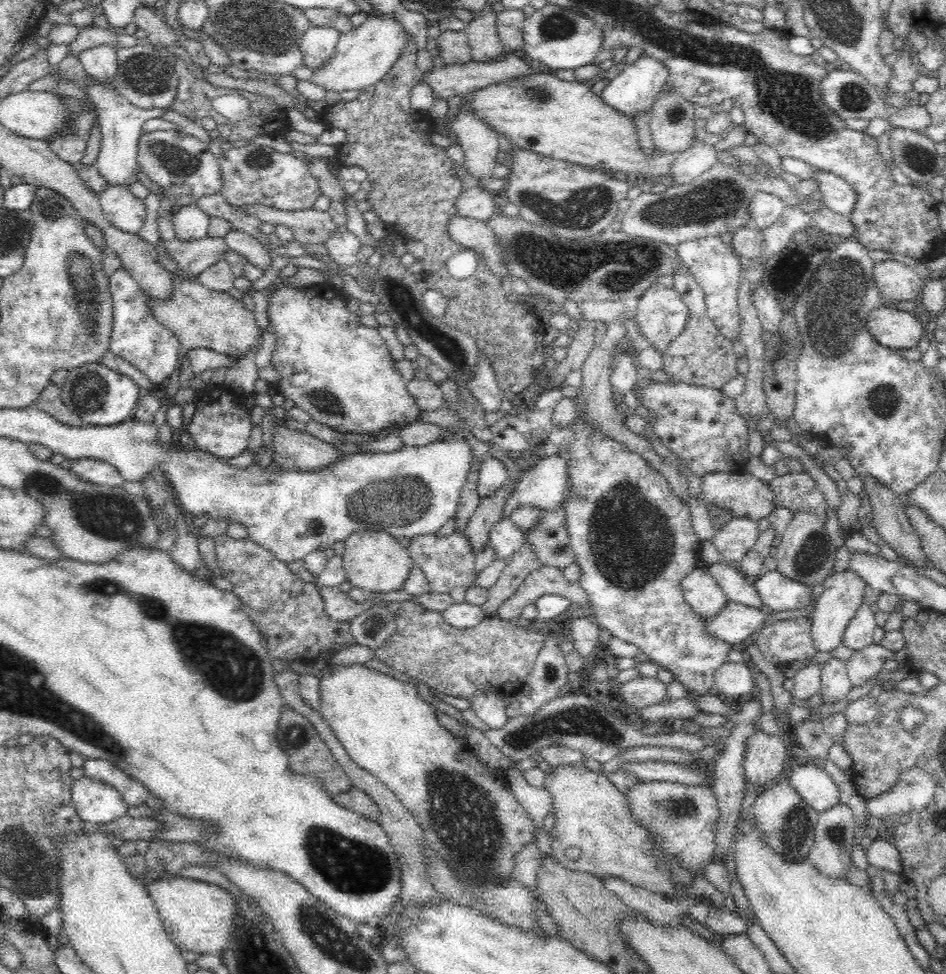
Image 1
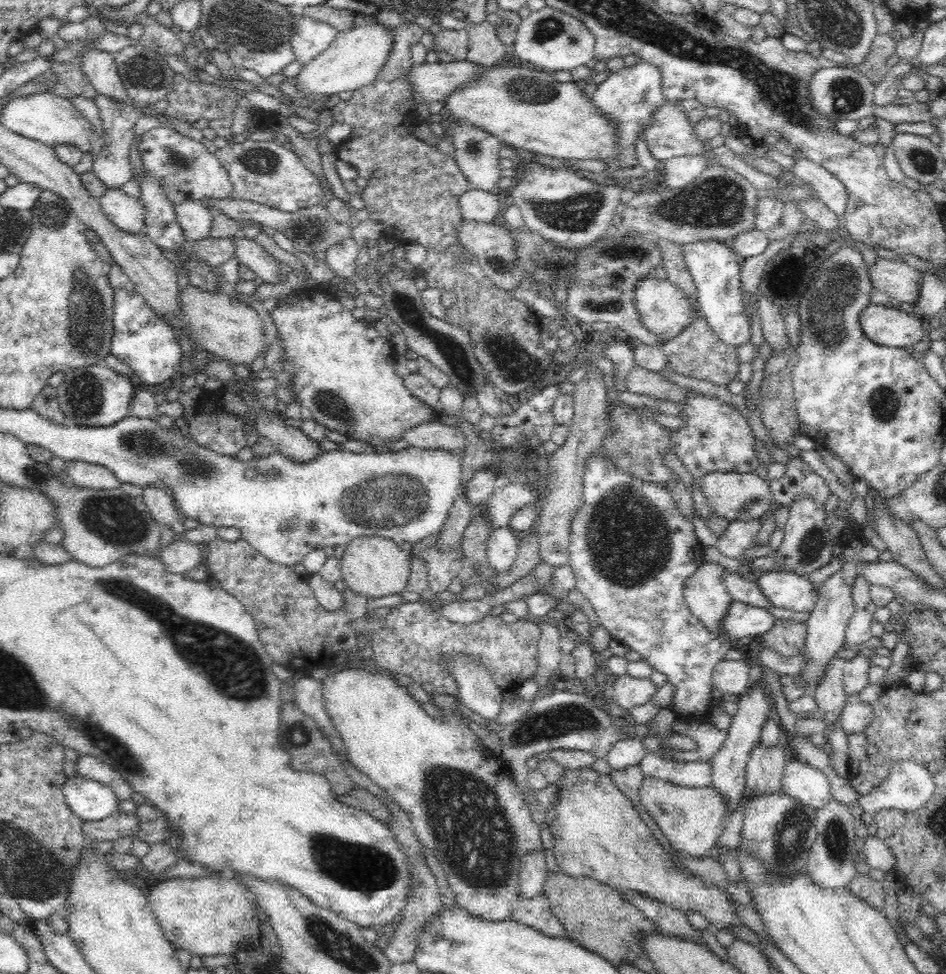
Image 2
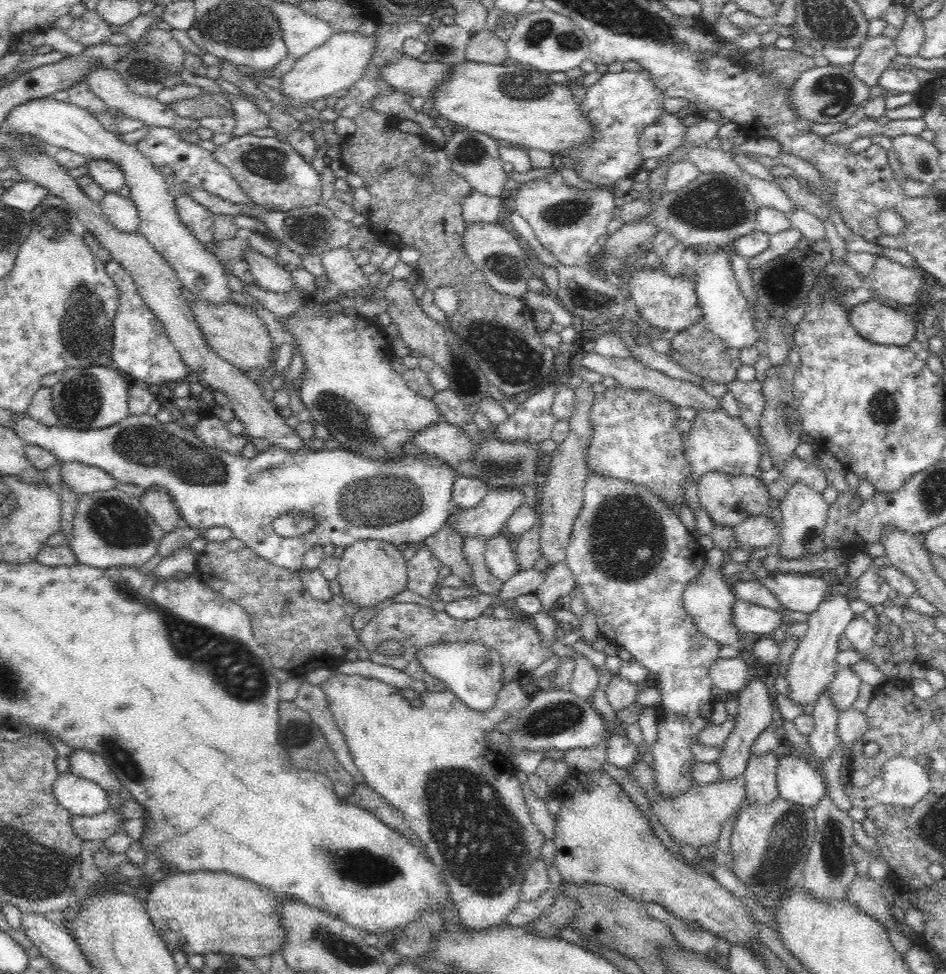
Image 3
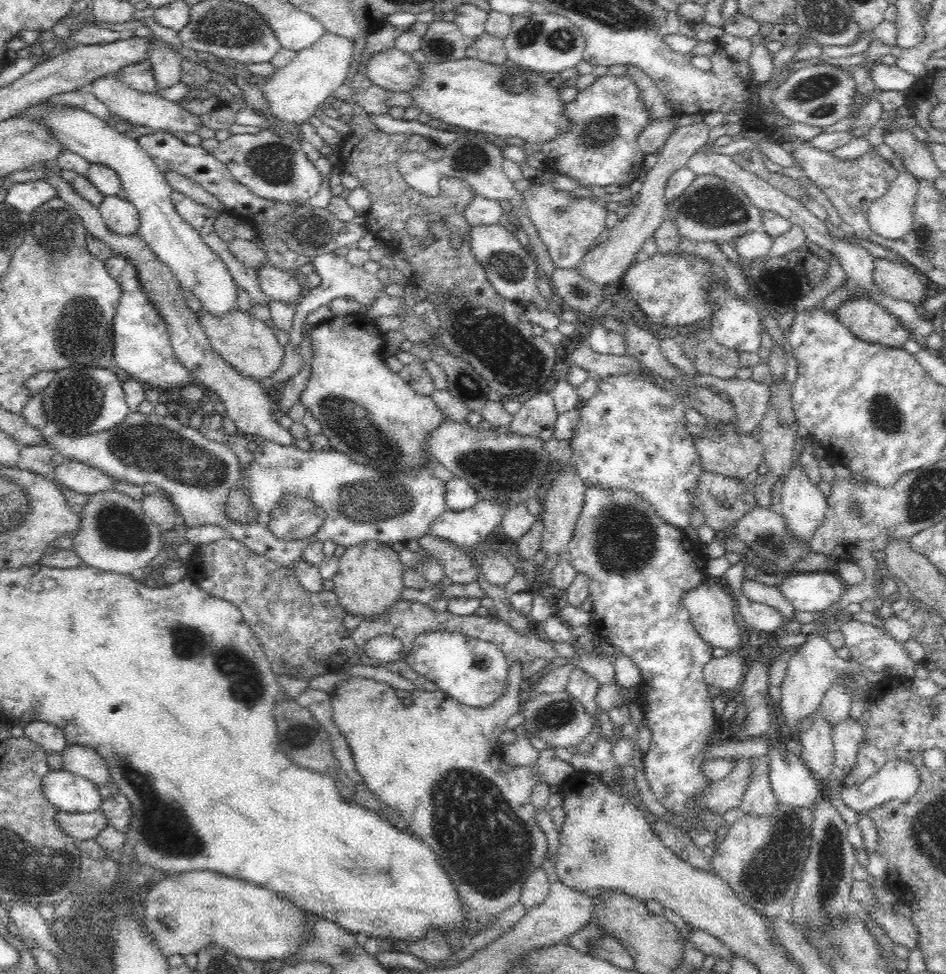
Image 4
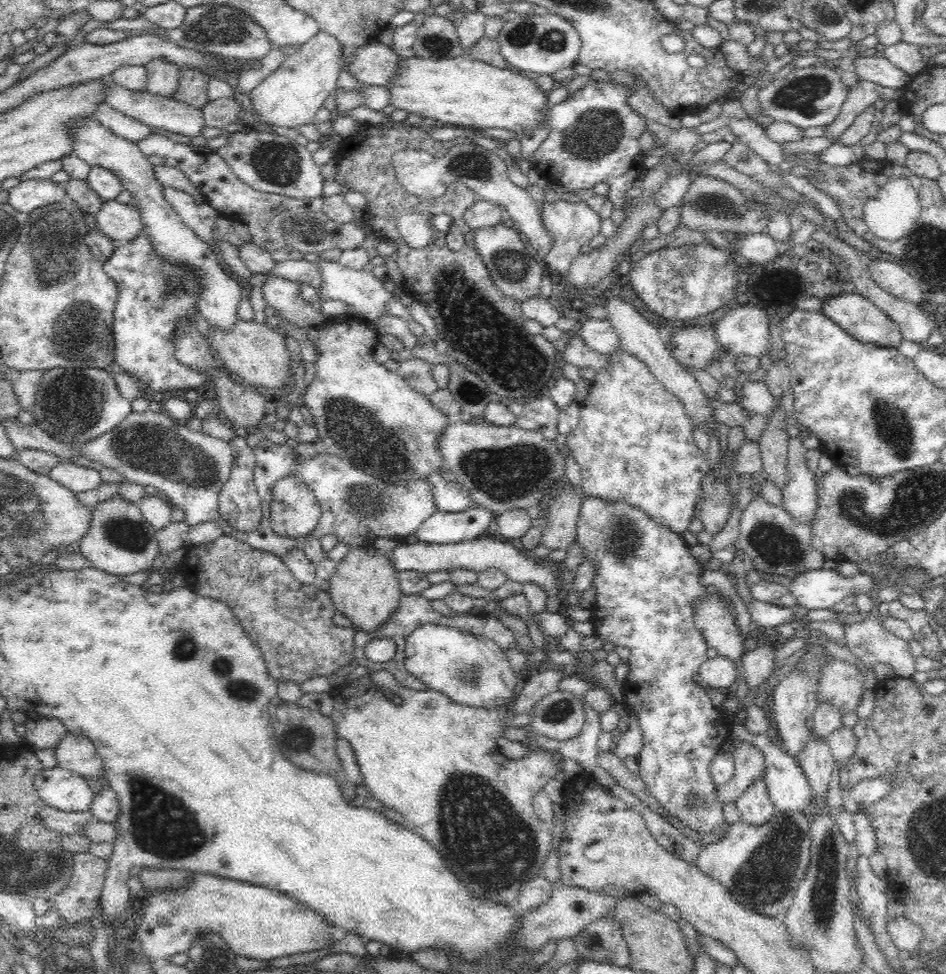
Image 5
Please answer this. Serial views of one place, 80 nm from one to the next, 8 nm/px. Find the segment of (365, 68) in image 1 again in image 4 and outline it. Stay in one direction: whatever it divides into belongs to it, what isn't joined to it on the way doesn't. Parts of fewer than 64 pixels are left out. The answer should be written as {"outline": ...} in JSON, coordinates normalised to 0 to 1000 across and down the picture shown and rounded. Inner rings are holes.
{"outline":[[[345,34],[335,44],[317,52],[301,69],[294,71],[285,80],[285,84],[277,89],[277,95],[283,102],[288,118],[296,124],[303,124],[313,128],[326,125],[331,116],[336,113],[335,110],[339,105],[342,105],[348,99],[352,99],[352,95],[362,87],[369,86],[370,83],[367,82],[367,79],[374,63],[374,45],[375,41],[370,39]]]}

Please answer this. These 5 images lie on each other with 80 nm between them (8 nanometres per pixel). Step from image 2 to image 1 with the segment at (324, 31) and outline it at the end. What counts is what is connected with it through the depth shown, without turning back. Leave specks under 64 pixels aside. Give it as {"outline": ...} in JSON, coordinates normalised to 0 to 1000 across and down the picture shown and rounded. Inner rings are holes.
{"outline":[[[328,28],[317,40],[322,68],[331,73],[341,69],[354,56],[359,34],[347,28]]]}

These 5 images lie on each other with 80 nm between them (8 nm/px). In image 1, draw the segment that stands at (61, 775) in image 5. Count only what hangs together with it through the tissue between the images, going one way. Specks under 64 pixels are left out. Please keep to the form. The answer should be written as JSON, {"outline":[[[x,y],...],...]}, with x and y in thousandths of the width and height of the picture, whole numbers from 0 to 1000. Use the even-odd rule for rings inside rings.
{"outline":[[[86,798],[77,803],[75,814],[77,829],[91,852],[103,852],[106,847],[135,837],[136,828],[116,805]]]}

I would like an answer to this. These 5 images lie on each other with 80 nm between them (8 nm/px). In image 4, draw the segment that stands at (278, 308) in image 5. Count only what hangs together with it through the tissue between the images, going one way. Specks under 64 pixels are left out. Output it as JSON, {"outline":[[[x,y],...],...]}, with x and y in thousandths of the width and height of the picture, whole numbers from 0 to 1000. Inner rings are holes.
{"outline":[[[279,269],[275,273],[271,273],[271,285],[275,293],[275,298],[289,308],[298,308],[298,310],[318,309],[317,292],[313,289],[312,282],[301,279],[291,274],[284,269]]]}

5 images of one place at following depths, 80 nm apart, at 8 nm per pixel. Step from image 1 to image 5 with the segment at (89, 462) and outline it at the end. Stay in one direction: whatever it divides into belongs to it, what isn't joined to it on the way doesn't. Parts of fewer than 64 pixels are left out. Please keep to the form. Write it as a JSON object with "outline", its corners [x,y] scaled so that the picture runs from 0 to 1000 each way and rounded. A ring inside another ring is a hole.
{"outline":[[[69,472],[66,475],[61,475],[52,485],[52,490],[68,498],[68,501],[72,501],[78,507],[101,503],[110,495],[103,482],[88,479]]]}

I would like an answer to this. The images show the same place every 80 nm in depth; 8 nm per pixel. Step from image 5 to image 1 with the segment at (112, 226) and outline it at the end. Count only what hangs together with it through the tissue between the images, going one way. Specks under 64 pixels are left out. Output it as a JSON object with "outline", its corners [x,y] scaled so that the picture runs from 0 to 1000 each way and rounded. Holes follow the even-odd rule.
{"outline":[[[115,189],[103,199],[106,216],[117,232],[136,240],[150,235],[155,225],[154,210],[137,196],[137,190]]]}

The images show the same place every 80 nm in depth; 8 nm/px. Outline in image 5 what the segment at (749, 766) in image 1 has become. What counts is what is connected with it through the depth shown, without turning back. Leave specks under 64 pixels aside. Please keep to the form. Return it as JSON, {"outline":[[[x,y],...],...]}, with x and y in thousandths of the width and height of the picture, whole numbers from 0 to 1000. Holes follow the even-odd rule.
{"outline":[[[808,794],[803,799],[799,799],[786,812],[786,815],[780,818],[775,828],[781,834],[782,840],[786,844],[808,846],[821,833],[819,825],[814,819],[813,811],[807,797]]]}

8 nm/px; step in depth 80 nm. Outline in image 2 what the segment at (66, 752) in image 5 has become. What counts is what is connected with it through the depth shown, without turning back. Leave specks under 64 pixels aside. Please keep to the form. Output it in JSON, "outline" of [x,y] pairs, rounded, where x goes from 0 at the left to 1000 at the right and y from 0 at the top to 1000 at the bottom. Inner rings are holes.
{"outline":[[[86,776],[81,780],[79,789],[82,796],[114,806],[127,822],[140,821],[140,816],[146,814],[141,811],[140,806],[134,801],[131,801],[131,797],[127,793],[101,777]]]}

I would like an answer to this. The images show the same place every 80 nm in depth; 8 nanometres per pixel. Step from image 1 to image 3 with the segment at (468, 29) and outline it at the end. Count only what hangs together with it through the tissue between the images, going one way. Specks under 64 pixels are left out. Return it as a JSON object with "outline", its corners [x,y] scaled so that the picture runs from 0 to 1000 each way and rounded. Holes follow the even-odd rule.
{"outline":[[[517,29],[497,36],[492,62],[505,66],[531,67],[537,65],[536,47]]]}

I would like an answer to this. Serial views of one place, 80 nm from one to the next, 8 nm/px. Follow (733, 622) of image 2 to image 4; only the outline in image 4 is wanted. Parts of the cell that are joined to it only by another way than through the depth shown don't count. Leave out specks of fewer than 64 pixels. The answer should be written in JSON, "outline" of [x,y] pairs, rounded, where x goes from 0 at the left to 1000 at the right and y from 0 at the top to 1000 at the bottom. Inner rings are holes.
{"outline":[[[782,612],[778,616],[780,617],[780,628],[784,633],[784,638],[790,646],[797,651],[800,649],[818,651],[828,641],[825,628],[821,628],[818,624],[794,618],[786,612]]]}

